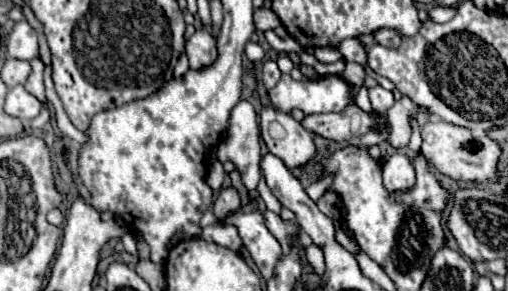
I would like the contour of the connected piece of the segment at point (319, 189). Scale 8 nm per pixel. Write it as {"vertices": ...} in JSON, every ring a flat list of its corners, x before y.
{"vertices":[[325,175,321,180,318,180,306,188,308,196,317,202,321,196,327,191,333,182,332,175]]}

